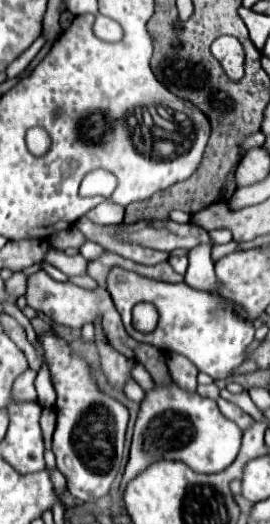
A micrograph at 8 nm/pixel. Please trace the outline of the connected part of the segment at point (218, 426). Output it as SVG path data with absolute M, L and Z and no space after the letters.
M175 381L167 385L155 385L151 391L145 393L145 399L141 401L131 453L119 493L123 495L125 485L133 477L137 477L137 473L141 473L145 467L159 459L181 461L189 465L195 473L219 473L235 461L241 449L241 435L241 429L219 411L213 399L189 393L177 387Z

